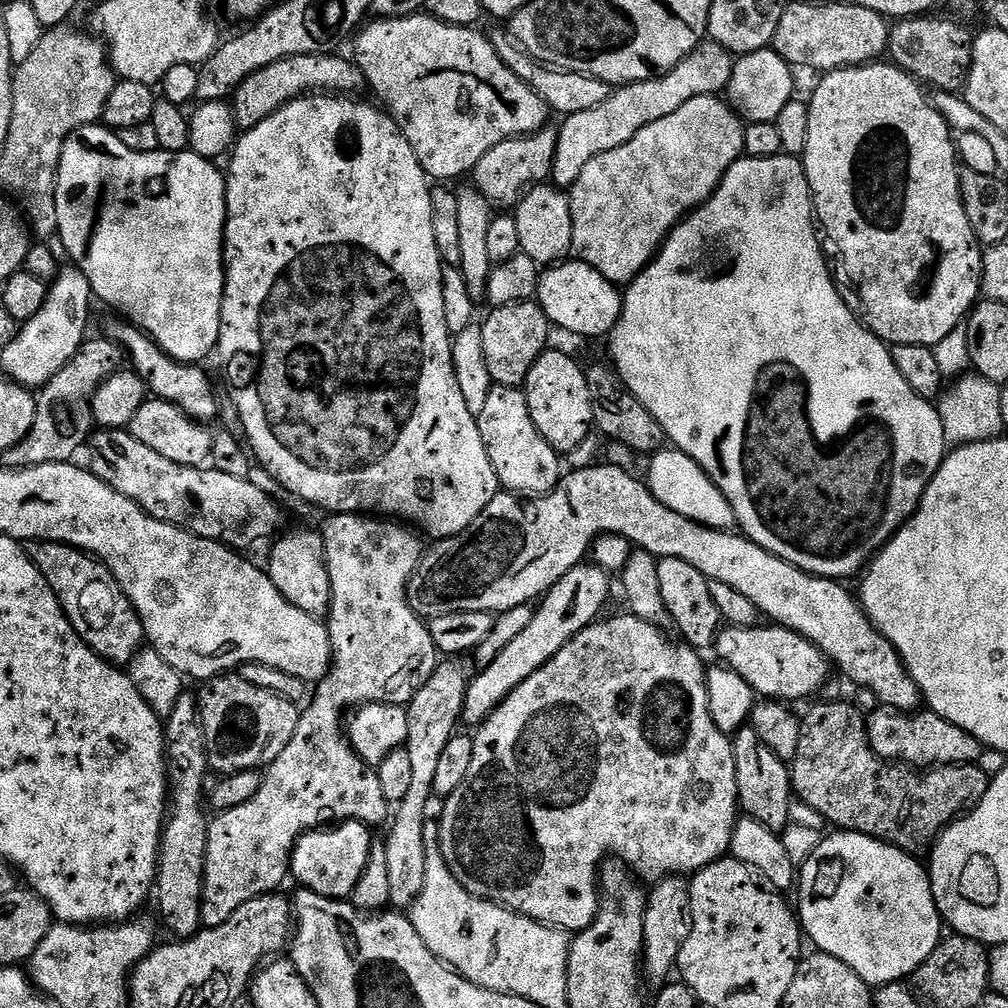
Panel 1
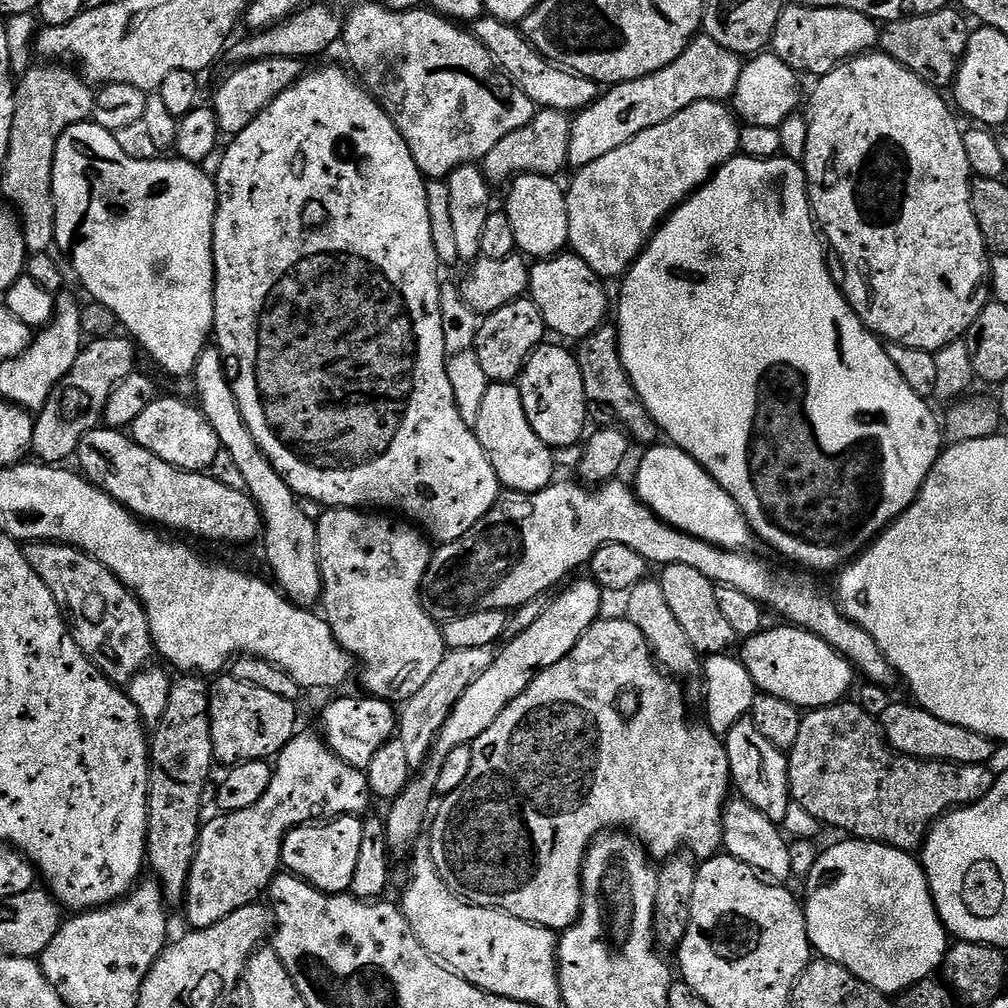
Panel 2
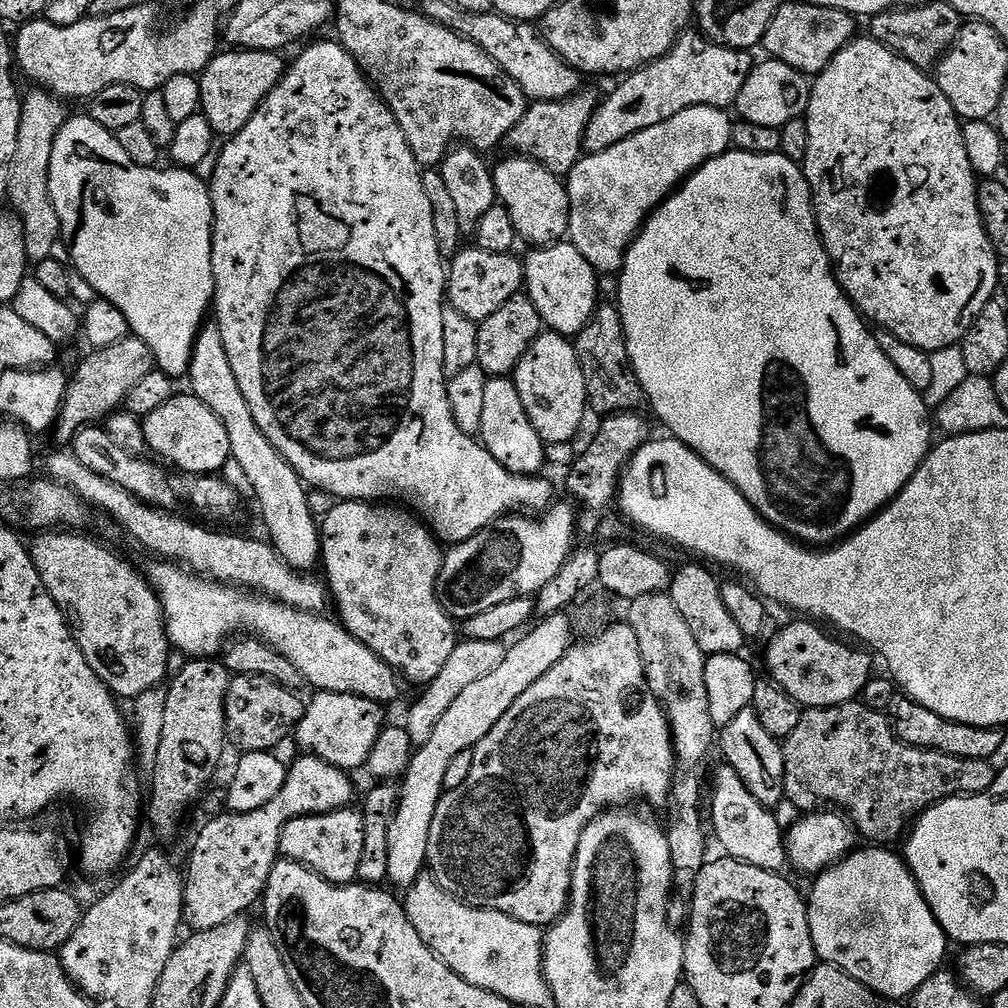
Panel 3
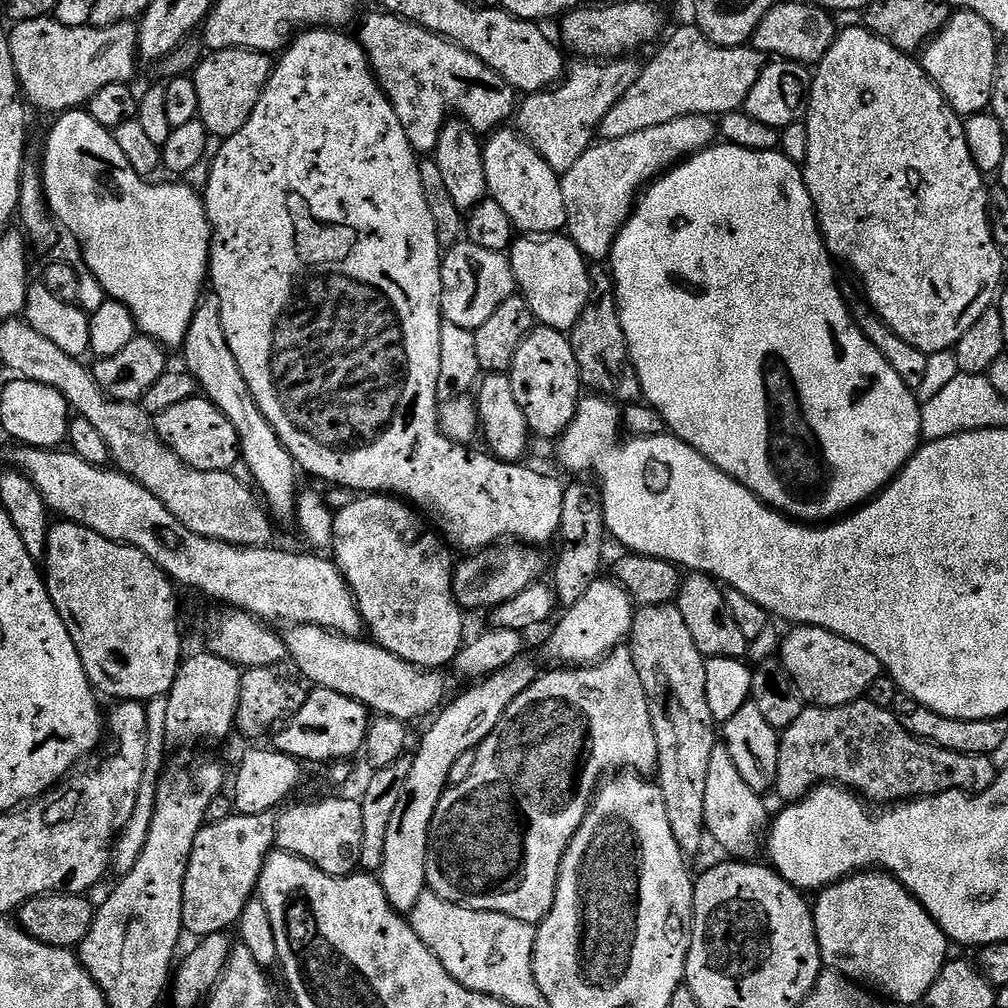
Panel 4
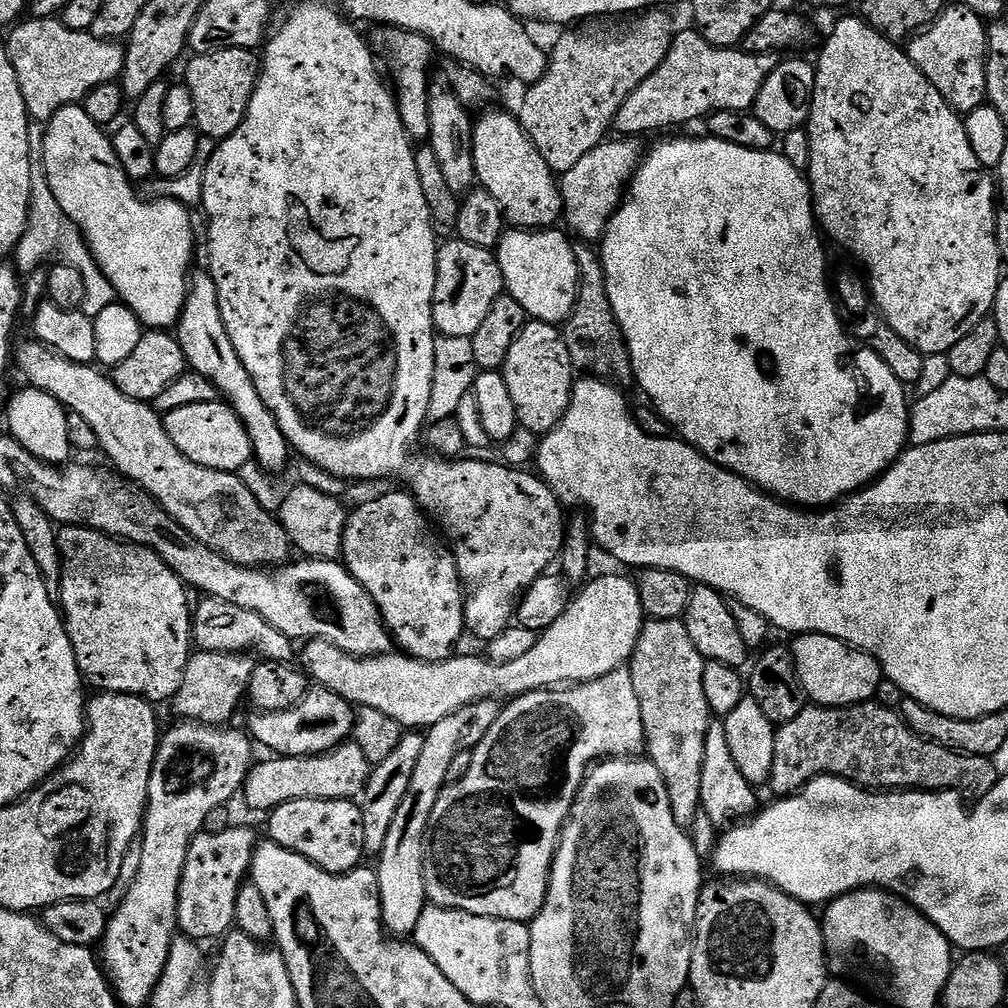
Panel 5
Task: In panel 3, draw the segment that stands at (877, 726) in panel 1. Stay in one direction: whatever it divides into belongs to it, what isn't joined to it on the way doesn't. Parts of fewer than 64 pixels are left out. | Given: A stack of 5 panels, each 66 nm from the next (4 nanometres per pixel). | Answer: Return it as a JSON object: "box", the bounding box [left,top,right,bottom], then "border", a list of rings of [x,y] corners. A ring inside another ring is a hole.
{"box":[890,694,1005,760],"border":[[[896,694],[893,698],[890,719],[893,728],[896,729],[897,738],[903,744],[926,750],[938,750],[942,754],[950,754],[958,758],[990,760],[991,755],[997,753],[998,746],[1002,745],[1005,736],[1005,733],[998,728],[979,728],[942,718],[942,714],[934,714],[934,710],[926,710],[926,706],[908,699],[903,694]]]}

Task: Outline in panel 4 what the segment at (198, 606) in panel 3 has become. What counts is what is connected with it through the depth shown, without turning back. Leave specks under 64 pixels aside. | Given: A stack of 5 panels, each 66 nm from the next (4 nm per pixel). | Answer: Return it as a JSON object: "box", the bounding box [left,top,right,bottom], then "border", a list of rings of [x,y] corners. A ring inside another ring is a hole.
{"box":[283,624,445,722],"border":[[[293,624],[287,631],[283,633],[283,637],[290,650],[290,658],[296,664],[296,672],[309,685],[338,690],[338,694],[346,694],[346,698],[362,702],[373,713],[405,722],[413,722],[412,720],[426,716],[432,711],[435,713],[445,703],[444,680],[439,671],[415,668],[410,662],[398,658],[393,652],[381,648],[375,642],[354,636],[342,636],[339,632],[329,632],[327,628],[319,628],[313,624]]]}

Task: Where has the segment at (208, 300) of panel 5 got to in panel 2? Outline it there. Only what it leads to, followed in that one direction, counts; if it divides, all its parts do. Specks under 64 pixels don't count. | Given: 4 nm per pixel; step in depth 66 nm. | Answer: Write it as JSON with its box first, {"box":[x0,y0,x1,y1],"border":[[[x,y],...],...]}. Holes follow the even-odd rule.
{"box":[195,346,324,606],"border":[[[209,346],[204,349],[204,353],[200,355],[196,363],[195,380],[197,396],[195,396],[195,399],[198,401],[198,407],[203,410],[210,424],[214,426],[214,432],[220,438],[221,449],[228,450],[230,455],[234,457],[239,471],[241,471],[243,478],[245,478],[248,495],[256,499],[256,504],[259,505],[260,512],[264,516],[264,533],[262,536],[262,541],[264,540],[264,556],[268,559],[268,564],[272,567],[273,574],[276,575],[277,581],[275,580],[275,583],[293,604],[301,606],[319,605],[324,595],[324,579],[320,573],[318,542],[316,541],[316,520],[304,513],[303,506],[305,507],[305,505],[301,503],[296,493],[292,491],[292,487],[284,480],[282,474],[266,458],[266,454],[262,452],[258,442],[254,442],[254,434],[250,434],[250,430],[242,418],[242,410],[234,398],[234,390],[230,386],[228,376],[224,372],[224,359],[220,357],[219,348]]]}

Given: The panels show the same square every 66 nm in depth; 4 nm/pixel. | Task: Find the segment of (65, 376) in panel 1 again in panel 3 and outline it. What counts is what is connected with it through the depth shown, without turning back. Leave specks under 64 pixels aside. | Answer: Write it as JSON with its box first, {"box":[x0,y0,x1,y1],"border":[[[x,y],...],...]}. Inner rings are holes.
{"box":[54,334,156,446],"border":[[[131,334],[125,336],[116,345],[98,348],[89,353],[89,356],[77,366],[76,373],[71,373],[68,389],[64,395],[64,405],[60,407],[60,416],[54,425],[54,433],[56,432],[57,438],[64,443],[61,444],[64,446],[71,445],[78,430],[95,425],[113,415],[127,401],[130,390],[134,390],[134,386],[138,386],[138,382],[142,382],[142,378],[146,378],[146,374],[150,374],[156,368],[156,360],[150,354],[150,346],[146,346],[146,342]]]}

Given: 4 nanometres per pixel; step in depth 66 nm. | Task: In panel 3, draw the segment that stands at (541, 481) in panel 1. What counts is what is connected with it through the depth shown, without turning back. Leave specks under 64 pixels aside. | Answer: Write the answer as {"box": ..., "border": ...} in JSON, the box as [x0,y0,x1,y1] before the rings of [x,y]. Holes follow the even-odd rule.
{"box":[478,376,546,476],"border":[[[493,376],[489,379],[478,439],[484,449],[515,476],[540,476],[543,473],[546,445],[538,430],[534,430],[530,418],[526,418],[515,379],[507,376]]]}

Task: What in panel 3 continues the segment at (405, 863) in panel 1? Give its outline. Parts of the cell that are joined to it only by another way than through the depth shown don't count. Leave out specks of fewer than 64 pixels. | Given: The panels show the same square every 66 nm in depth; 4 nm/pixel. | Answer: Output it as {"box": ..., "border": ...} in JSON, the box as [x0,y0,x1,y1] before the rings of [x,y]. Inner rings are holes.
{"box":[406,638,507,745],"border":[[[464,638],[457,643],[454,654],[450,654],[446,666],[442,666],[438,678],[434,678],[426,685],[421,691],[424,693],[413,702],[412,709],[408,712],[406,727],[413,745],[424,744],[426,738],[430,738],[430,734],[434,734],[434,726],[438,726],[438,722],[442,722],[442,714],[446,714],[446,710],[450,710],[454,698],[458,698],[458,694],[462,694],[462,690],[466,690],[466,686],[478,682],[478,678],[486,678],[486,674],[492,673],[496,667],[499,667],[499,664],[505,661],[507,649],[507,645],[499,640],[478,642]]]}

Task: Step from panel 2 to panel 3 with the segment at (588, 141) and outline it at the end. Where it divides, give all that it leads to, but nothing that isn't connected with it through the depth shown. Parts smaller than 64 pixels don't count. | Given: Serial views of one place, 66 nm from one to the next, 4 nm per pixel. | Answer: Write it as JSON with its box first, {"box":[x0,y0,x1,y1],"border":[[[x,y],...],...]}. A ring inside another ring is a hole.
{"box":[584,31,752,152],"border":[[[685,31],[665,56],[627,73],[619,81],[621,84],[597,103],[584,135],[584,152],[610,150],[610,146],[642,130],[650,130],[650,126],[658,126],[658,122],[666,122],[674,114],[682,114],[682,110],[690,110],[690,106],[731,109],[752,73],[752,55],[748,50],[716,44],[699,31]]]}

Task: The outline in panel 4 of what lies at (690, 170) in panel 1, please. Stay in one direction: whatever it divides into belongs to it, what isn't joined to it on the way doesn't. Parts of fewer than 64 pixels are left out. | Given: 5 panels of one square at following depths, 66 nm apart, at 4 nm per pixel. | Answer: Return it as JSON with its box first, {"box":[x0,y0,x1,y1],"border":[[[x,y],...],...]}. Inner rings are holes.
{"box":[560,116,718,262],"border":[[[683,116],[674,122],[666,122],[666,126],[650,126],[650,130],[638,130],[638,134],[630,134],[626,138],[618,138],[617,140],[604,140],[603,142],[593,143],[592,147],[586,150],[586,154],[582,154],[582,158],[578,158],[578,162],[574,162],[574,166],[570,166],[568,172],[563,173],[560,185],[562,186],[562,198],[566,198],[566,210],[568,211],[568,223],[566,225],[566,235],[578,246],[578,250],[589,261],[604,262],[612,255],[612,247],[614,242],[620,237],[620,231],[629,216],[632,215],[632,209],[635,208],[638,199],[638,193],[645,186],[652,183],[658,176],[663,176],[669,168],[675,168],[681,160],[694,155],[695,152],[701,152],[704,148],[713,147],[714,141],[718,136],[718,124],[711,116]]]}

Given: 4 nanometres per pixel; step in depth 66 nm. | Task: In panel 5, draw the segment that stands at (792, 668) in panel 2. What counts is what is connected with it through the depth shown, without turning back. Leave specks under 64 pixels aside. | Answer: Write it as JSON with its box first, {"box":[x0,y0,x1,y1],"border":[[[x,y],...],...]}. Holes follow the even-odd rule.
{"box":[790,632,885,708],"border":[[[806,632],[795,637],[790,644],[794,666],[804,687],[804,695],[813,705],[822,708],[845,708],[851,704],[867,704],[885,679],[884,669],[875,656],[860,648],[851,648],[838,638],[826,634]]]}

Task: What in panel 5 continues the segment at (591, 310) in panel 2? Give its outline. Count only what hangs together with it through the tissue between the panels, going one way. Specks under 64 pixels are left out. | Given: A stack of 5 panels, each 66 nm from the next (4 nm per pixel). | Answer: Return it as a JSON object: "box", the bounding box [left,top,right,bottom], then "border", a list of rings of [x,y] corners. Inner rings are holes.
{"box":[494,227,580,326],"border":[[[555,227],[546,228],[543,230],[508,230],[505,231],[503,238],[500,239],[500,245],[494,249],[496,253],[496,261],[502,270],[502,278],[504,279],[504,290],[507,295],[514,298],[514,302],[518,302],[518,306],[522,306],[522,310],[526,310],[526,314],[532,320],[540,320],[543,324],[554,324],[557,326],[563,325],[568,317],[572,314],[572,309],[576,304],[576,296],[579,294],[580,286],[580,266],[575,260],[575,250],[573,241],[568,241],[562,233],[556,232]]]}

